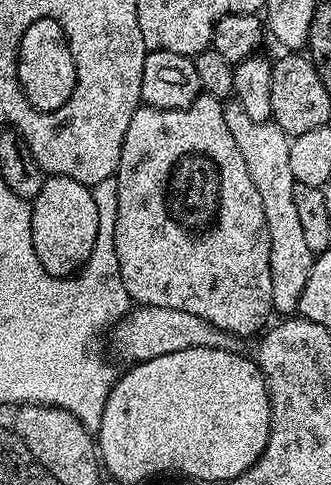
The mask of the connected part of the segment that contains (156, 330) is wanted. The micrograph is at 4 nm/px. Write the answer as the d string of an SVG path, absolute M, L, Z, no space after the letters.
M166 306L133 307L121 320L116 321L111 336L117 354L127 362L162 358L162 354L175 354L178 350L195 348L217 348L238 353L245 351L245 341L241 337L220 330L218 326L206 322L206 318L198 318L198 314L189 314L186 310L170 310Z

